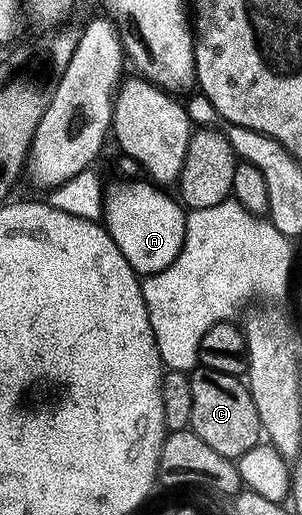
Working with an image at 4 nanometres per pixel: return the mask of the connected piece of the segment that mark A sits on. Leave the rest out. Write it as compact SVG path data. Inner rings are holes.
M147 179L114 180L103 189L102 223L114 238L118 250L122 250L126 262L130 262L137 274L169 268L184 245L185 209L175 199L172 201L163 187Z

